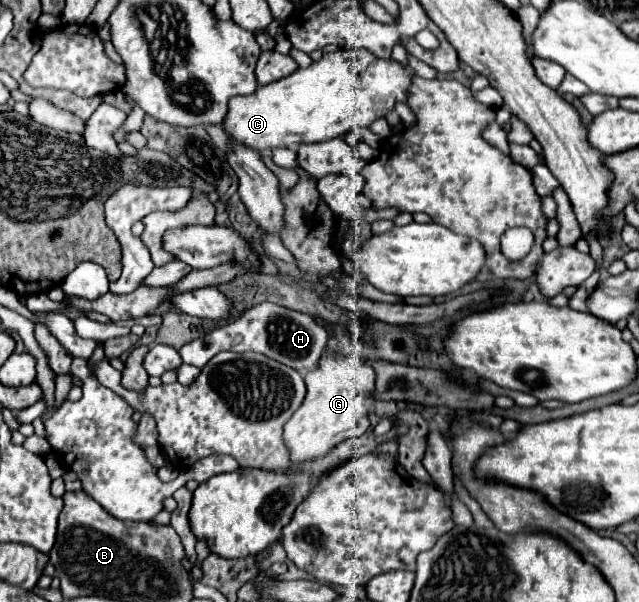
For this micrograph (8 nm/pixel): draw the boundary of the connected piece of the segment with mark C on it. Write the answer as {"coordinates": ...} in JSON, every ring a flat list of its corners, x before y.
{"coordinates":[[344,48,330,54,322,54,322,58,318,62,312,62,308,68,298,68,294,74,278,82,260,86,250,96,232,98,228,106,228,116,224,120,226,132,230,132,230,136,236,138,240,144,250,146,261,154,271,155,272,148,288,148,297,152,302,144,346,136,354,128,368,128,374,120,392,112,398,102,406,104,412,78,414,74,408,70,408,66,392,58,374,58,374,54,362,48]]}

